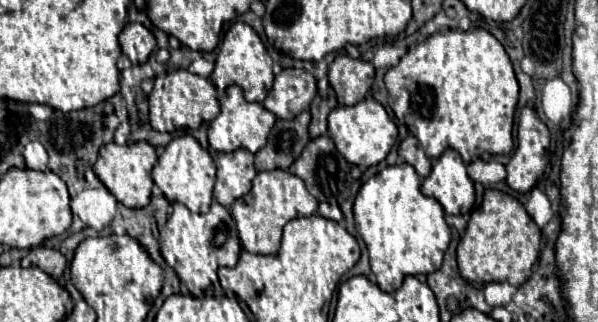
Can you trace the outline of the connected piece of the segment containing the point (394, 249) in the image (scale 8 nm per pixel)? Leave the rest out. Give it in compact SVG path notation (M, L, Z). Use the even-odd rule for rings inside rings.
M395 164L369 178L355 198L355 228L367 244L371 270L383 292L399 288L407 274L417 276L439 270L443 254L451 242L451 232L441 204L425 198L419 188L421 178L415 168L409 164Z

